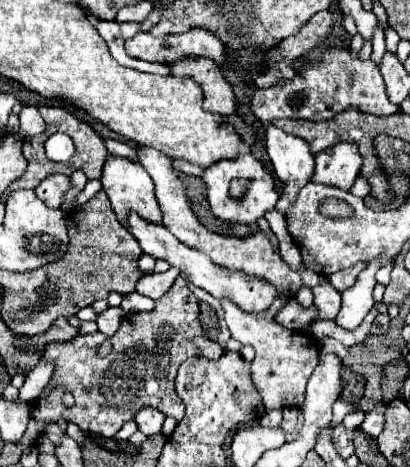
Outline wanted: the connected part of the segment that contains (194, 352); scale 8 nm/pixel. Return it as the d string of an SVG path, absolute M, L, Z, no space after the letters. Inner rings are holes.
M177 276L175 284L155 302L151 312L127 314L113 336L95 332L45 348L41 360L53 360L55 374L47 390L37 398L37 406L33 404L27 434L41 434L45 422L63 418L75 422L83 432L115 436L143 406L157 408L165 416L181 420L185 416L185 406L175 392L175 374L179 364L191 356L215 360L223 356L223 348L205 336L199 324L199 302L189 292L187 280ZM105 340L113 344L113 350L109 356L101 358L97 350ZM65 390L75 396L73 408L65 408L61 402Z

